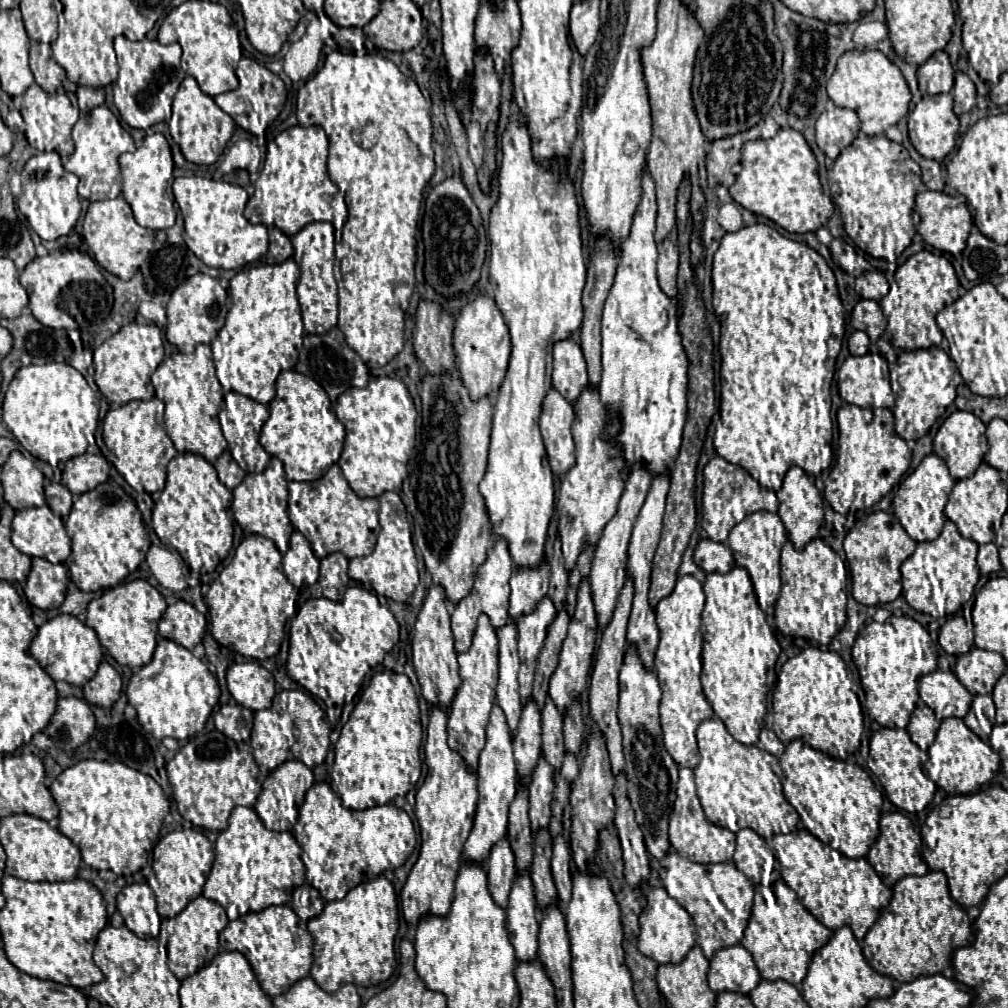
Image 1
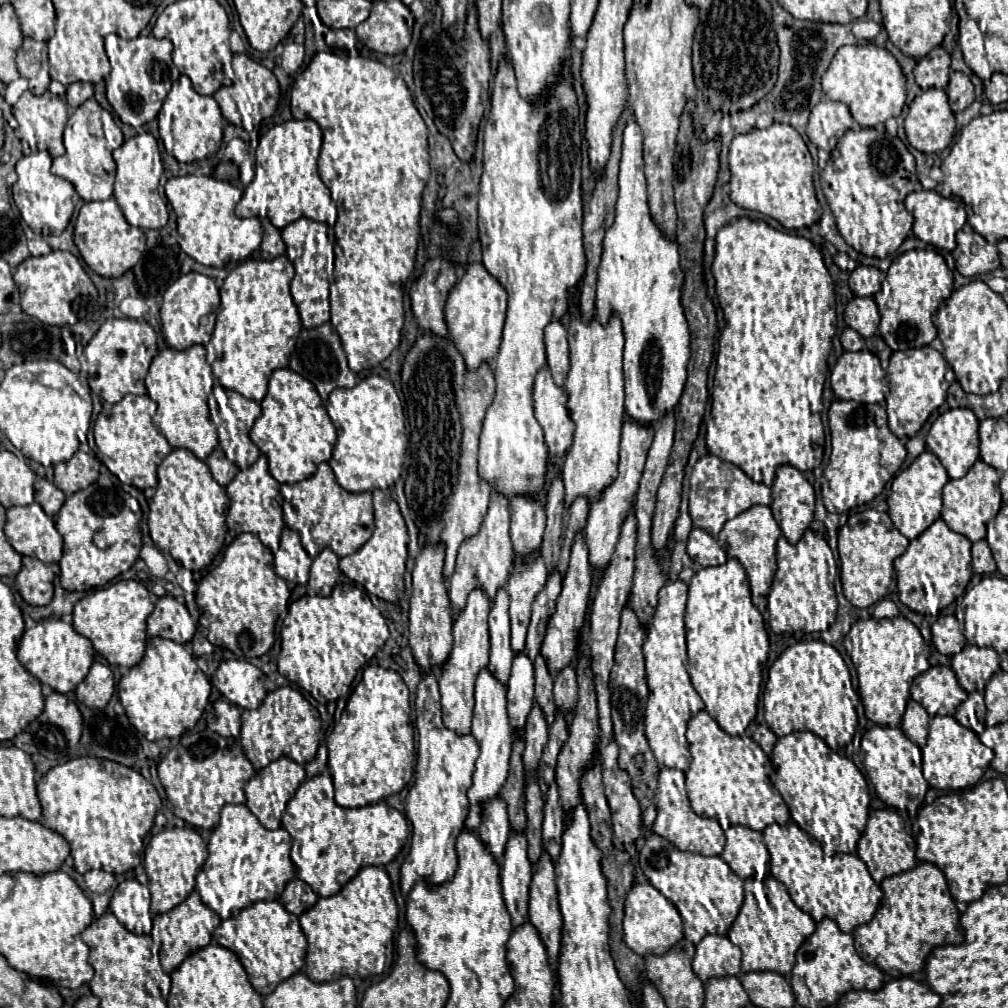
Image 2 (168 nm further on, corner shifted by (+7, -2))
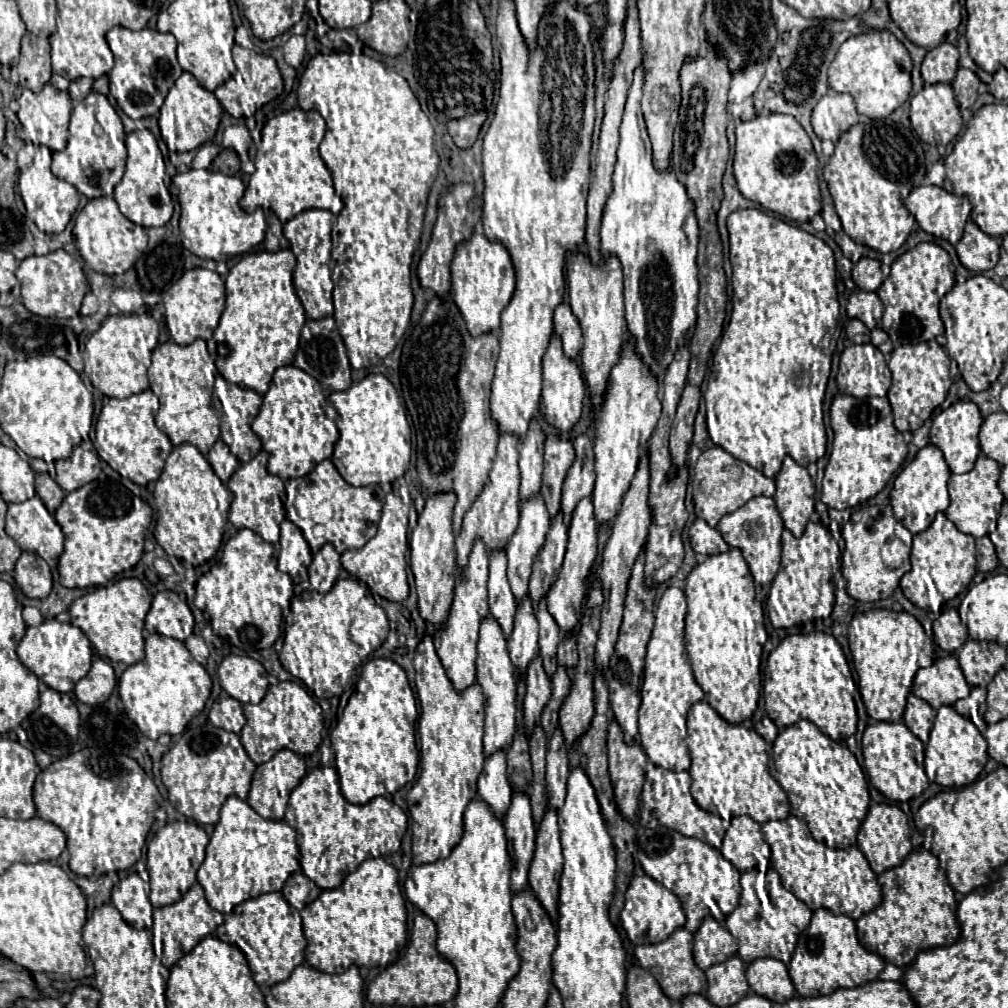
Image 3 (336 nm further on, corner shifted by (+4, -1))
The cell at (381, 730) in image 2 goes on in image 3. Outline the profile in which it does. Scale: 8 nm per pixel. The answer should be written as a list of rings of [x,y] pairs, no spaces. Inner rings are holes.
[[[370,659],[360,673],[356,691],[332,731],[336,771],[342,795],[356,805],[394,793],[416,777],[419,751],[416,745],[418,709],[406,673],[390,659]]]

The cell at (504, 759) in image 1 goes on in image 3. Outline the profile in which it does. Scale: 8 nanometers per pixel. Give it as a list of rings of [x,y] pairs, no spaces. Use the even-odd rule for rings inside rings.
[[[486,615],[480,623],[480,639],[478,639],[478,657],[476,657],[476,681],[484,691],[484,707],[486,707],[486,725],[484,725],[484,753],[490,755],[498,749],[508,749],[510,739],[514,735],[514,713],[516,713],[516,677],[514,665],[508,657],[506,637],[502,627],[492,615]]]

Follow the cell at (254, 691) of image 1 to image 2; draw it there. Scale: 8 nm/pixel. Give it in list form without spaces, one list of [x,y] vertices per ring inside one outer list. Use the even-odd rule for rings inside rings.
[[[245,660],[223,662],[215,672],[213,684],[227,700],[247,710],[259,708],[267,694],[263,672]]]

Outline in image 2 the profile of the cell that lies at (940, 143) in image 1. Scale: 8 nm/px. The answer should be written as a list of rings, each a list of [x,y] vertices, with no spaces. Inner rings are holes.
[[[931,88],[913,100],[905,118],[905,132],[909,144],[923,154],[939,154],[951,144],[955,116],[949,114],[945,90]]]

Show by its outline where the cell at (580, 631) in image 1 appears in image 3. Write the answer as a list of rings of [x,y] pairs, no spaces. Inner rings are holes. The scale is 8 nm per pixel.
[[[584,497],[578,501],[578,505],[572,513],[566,555],[564,555],[564,561],[562,561],[558,573],[556,573],[556,581],[552,583],[552,587],[546,595],[548,611],[554,615],[556,623],[560,625],[562,635],[566,635],[566,631],[572,631],[574,625],[578,625],[578,619],[582,617],[582,601],[586,597],[586,579],[590,575],[596,553],[598,553],[598,525],[594,519],[594,505],[592,505],[590,497]]]

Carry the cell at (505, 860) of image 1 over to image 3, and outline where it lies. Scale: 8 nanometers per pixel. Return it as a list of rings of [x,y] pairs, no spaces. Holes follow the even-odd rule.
[[[500,749],[486,757],[484,769],[478,777],[478,795],[498,811],[498,815],[504,817],[506,807],[510,805],[512,787],[506,777],[506,751]]]

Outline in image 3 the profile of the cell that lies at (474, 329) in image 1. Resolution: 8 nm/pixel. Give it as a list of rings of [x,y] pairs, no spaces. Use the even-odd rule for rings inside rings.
[[[482,233],[458,243],[452,259],[452,295],[466,319],[470,335],[482,335],[500,327],[500,313],[514,293],[514,265],[508,249],[500,241],[490,241]]]

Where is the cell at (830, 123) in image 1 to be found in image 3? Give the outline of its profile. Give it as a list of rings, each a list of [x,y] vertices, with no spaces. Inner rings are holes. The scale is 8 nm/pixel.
[[[826,93],[812,111],[812,127],[820,139],[830,139],[832,143],[838,137],[858,123],[856,103],[848,93]]]

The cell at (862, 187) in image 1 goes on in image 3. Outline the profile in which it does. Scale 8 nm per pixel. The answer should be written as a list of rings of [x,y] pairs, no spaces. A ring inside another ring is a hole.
[[[864,117],[860,123],[852,125],[840,135],[836,151],[824,165],[824,179],[846,235],[880,253],[900,249],[912,233],[916,219],[904,207],[902,195],[920,187],[924,177],[926,161],[922,141],[912,129],[904,129],[890,119]]]

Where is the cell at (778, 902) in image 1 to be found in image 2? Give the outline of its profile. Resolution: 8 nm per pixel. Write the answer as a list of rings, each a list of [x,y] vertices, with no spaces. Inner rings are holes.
[[[771,874],[763,876],[763,880],[745,880],[743,890],[745,902],[727,934],[727,938],[743,952],[741,970],[777,972],[789,978],[795,966],[795,954],[801,948],[801,944],[815,932],[815,922],[809,914],[805,914],[793,904],[785,884],[775,880]]]

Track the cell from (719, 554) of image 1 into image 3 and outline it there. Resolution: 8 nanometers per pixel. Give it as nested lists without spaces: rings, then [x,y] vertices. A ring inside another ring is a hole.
[[[696,519],[692,525],[690,525],[690,545],[694,549],[694,553],[698,555],[718,555],[718,553],[724,553],[728,551],[728,543],[722,539],[720,531],[710,527],[704,519]]]

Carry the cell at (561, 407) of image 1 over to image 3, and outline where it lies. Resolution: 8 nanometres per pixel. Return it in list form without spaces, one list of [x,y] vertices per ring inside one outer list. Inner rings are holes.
[[[554,333],[548,345],[548,351],[542,361],[542,405],[544,417],[552,423],[558,431],[570,431],[582,415],[582,401],[586,393],[586,383],[582,379],[582,371],[574,359],[568,359],[562,349],[560,337]]]

